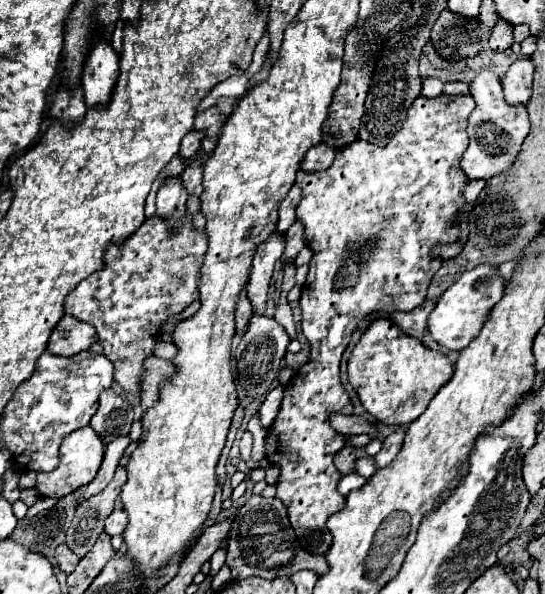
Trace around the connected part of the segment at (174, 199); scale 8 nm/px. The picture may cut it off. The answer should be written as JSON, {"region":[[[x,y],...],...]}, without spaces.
{"region":[[[172,177],[168,185],[162,185],[156,195],[156,215],[162,219],[172,219],[178,207],[184,207],[182,201],[188,199],[186,189],[182,187],[180,177]]]}

